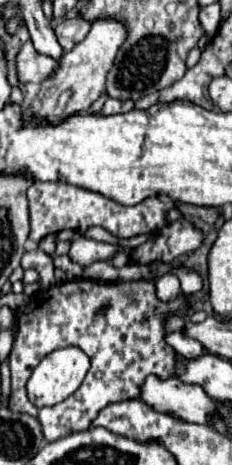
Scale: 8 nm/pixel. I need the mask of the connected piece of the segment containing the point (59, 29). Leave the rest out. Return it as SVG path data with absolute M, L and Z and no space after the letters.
M71 17L71 19L61 21L55 27L55 35L57 35L57 41L63 47L63 51L71 51L77 43L81 43L87 37L89 29L91 29L91 23L85 23L79 17Z

